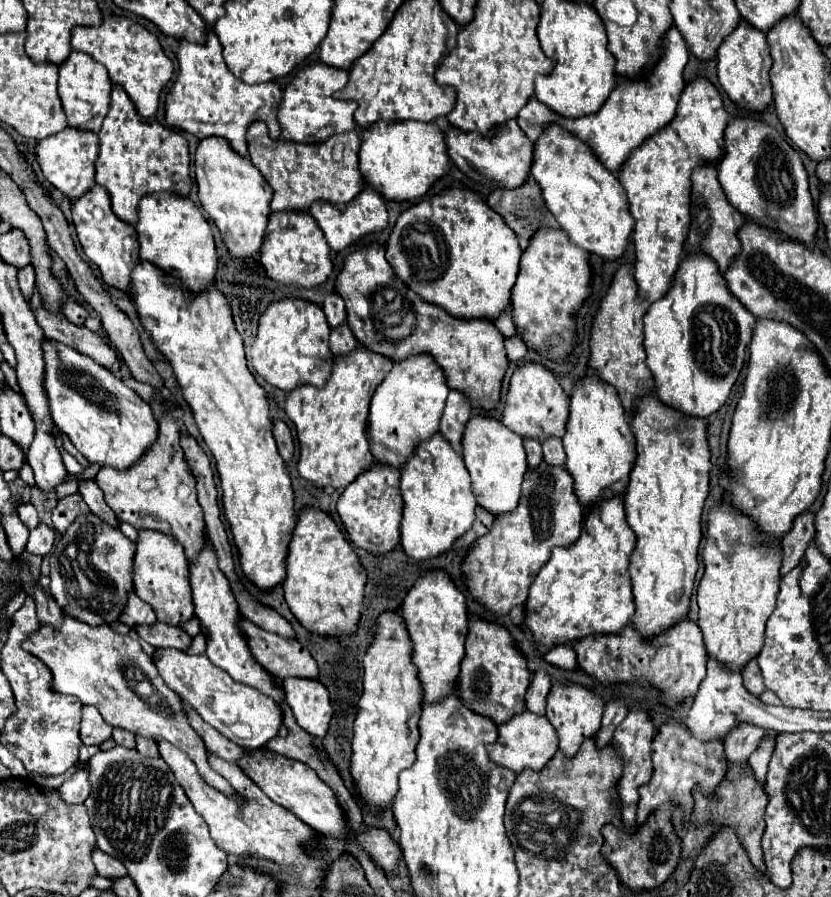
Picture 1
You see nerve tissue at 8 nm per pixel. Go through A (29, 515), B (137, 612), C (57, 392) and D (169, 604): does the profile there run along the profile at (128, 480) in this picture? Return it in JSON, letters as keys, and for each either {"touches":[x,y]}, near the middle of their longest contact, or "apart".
{"A":"apart","B":"apart","C":{"touches":[139,458]},"D":{"touches":[171,537]}}

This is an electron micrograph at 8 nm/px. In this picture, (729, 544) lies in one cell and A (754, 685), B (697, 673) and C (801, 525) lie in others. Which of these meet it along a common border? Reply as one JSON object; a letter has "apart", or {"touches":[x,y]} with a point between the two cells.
{"A":{"touches":[747,664]},"B":{"touches":[703,640]},"C":{"touches":[781,561]}}

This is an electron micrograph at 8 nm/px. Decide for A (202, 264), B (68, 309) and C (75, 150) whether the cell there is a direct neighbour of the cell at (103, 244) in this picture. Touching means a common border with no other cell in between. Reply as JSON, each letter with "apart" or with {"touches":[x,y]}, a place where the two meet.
{"A":{"touches":[138,242]},"B":"apart","C":{"touches":[84,193]}}

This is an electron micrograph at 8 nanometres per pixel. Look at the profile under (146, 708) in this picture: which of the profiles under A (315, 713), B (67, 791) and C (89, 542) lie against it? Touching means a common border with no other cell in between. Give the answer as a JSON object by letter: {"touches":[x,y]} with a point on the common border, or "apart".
{"A":"apart","B":"apart","C":{"touches":[84,621]}}

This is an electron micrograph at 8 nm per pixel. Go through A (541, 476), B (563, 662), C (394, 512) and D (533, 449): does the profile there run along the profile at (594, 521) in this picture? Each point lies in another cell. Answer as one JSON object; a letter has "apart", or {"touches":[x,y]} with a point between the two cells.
{"A":{"touches":[551,556]},"B":{"touches":[560,645]},"C":"apart","D":"apart"}

